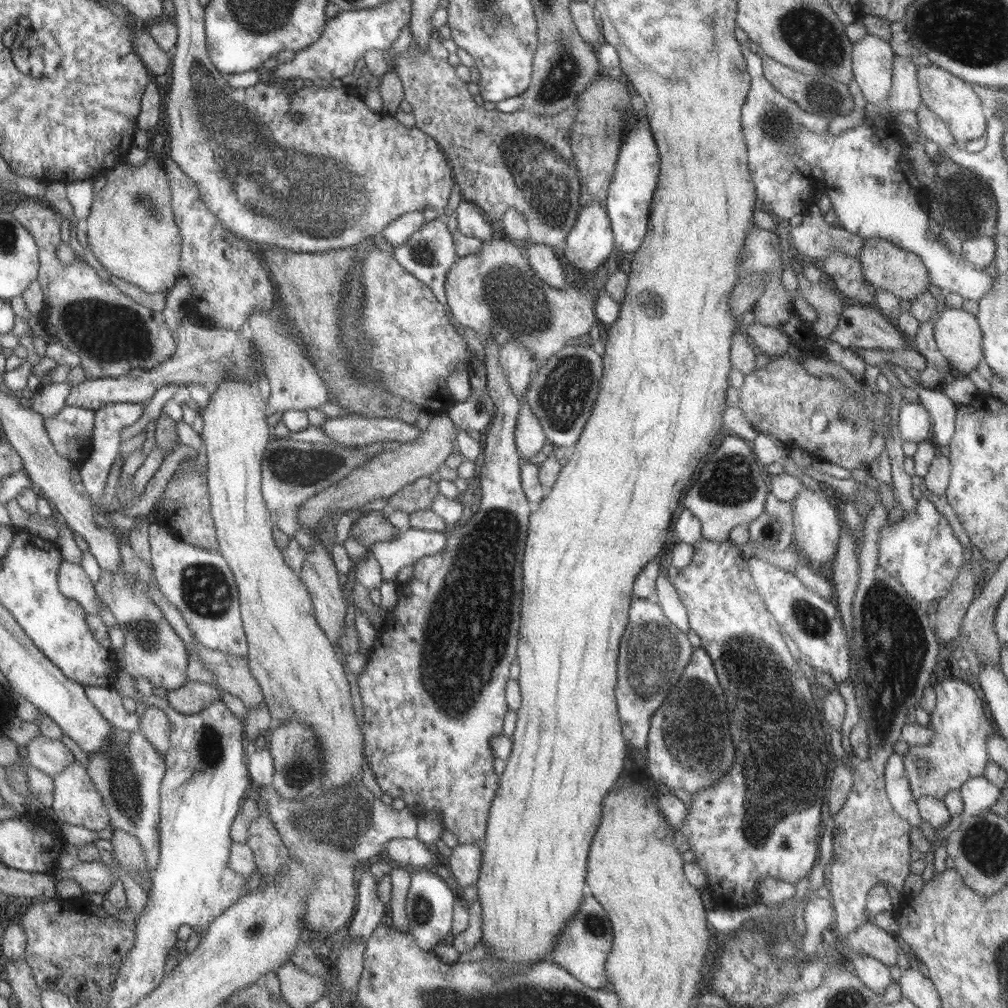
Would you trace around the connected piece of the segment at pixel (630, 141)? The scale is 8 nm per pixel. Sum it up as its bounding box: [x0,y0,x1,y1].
[606,120,660,252]

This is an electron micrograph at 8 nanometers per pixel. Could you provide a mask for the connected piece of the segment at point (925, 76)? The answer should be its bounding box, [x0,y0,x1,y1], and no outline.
[917,64,988,145]

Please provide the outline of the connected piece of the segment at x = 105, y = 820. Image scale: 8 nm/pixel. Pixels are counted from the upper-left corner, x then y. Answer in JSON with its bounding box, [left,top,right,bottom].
[52,760,111,830]

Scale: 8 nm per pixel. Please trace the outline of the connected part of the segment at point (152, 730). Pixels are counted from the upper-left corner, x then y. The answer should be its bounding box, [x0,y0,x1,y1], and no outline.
[139,707,171,758]

